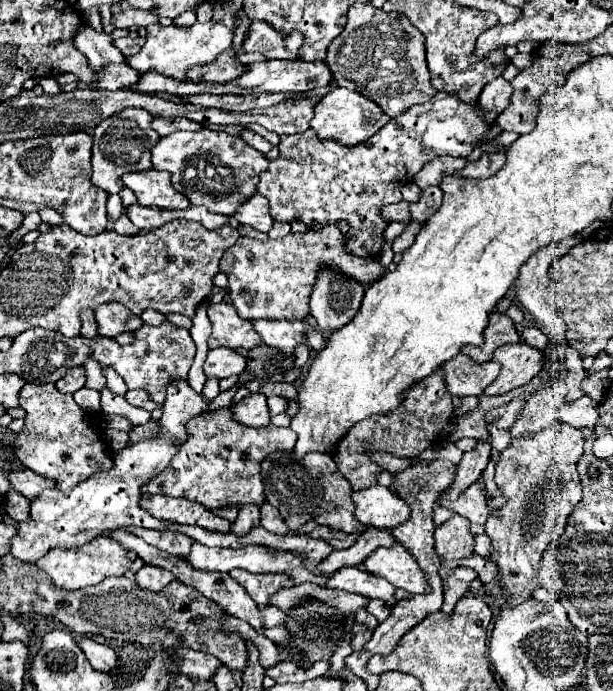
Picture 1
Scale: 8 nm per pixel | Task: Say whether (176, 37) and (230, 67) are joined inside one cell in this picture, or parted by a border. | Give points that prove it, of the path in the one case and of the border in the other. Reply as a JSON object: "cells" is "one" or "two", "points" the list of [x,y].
{"cells":"two","points":[[187,81],[186,72],[190,68],[213,63],[219,55],[222,55],[222,52],[233,49]]}

